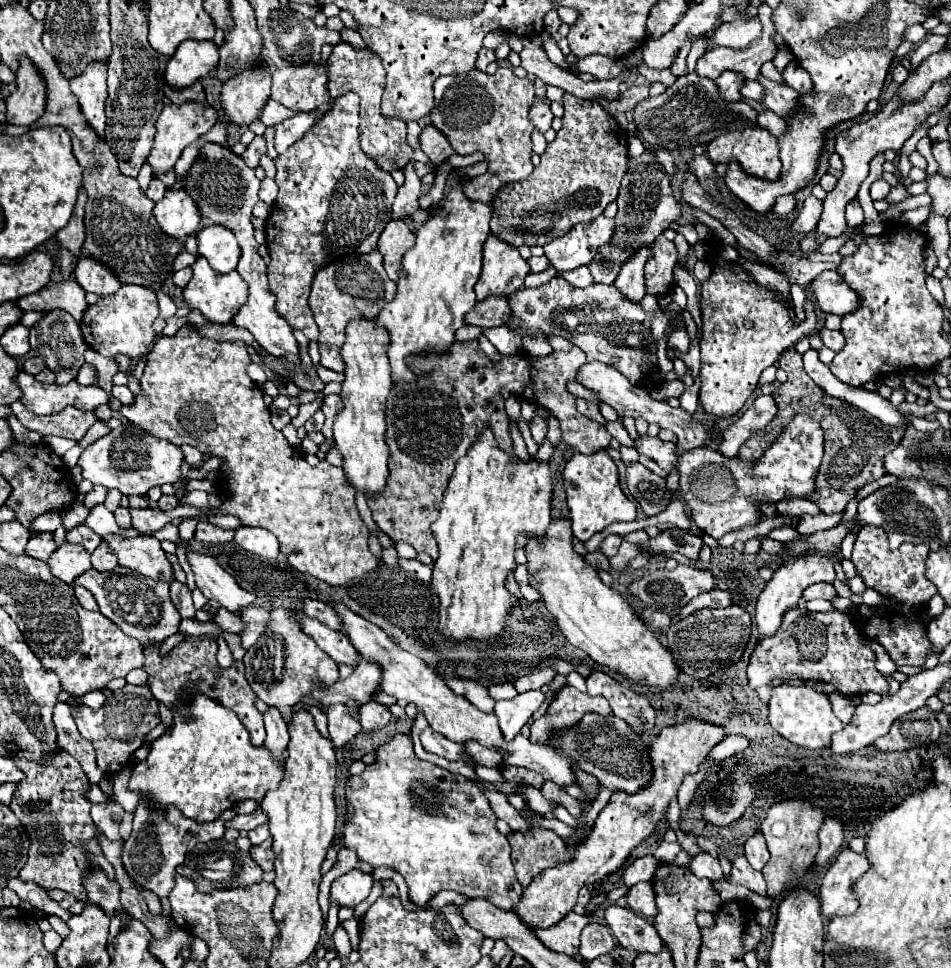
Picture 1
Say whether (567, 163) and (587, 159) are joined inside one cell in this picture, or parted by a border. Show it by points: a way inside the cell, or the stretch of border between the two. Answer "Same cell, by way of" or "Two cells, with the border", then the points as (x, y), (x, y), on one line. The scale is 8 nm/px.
Same cell, by way of (568, 159)

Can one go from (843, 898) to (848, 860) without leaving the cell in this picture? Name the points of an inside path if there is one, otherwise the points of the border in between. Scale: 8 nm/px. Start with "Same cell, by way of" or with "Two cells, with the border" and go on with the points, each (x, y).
Same cell, by way of (841, 878)

